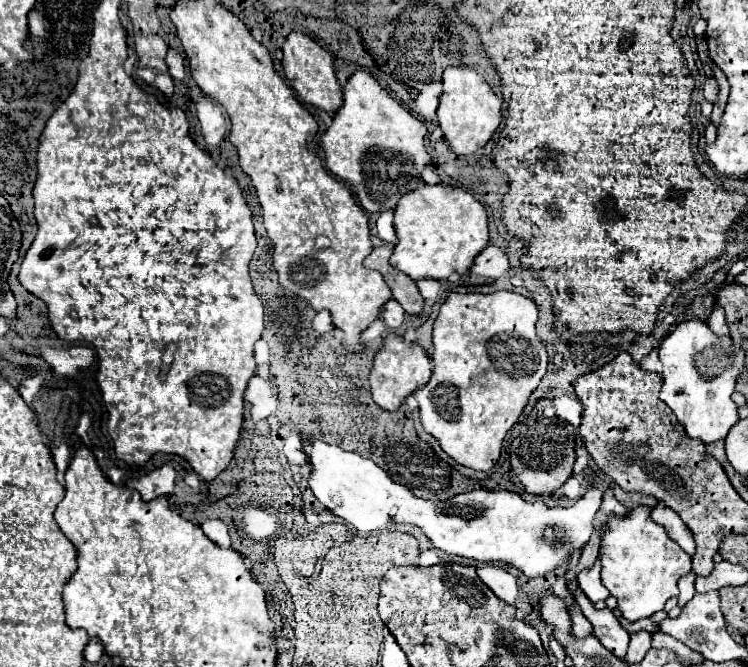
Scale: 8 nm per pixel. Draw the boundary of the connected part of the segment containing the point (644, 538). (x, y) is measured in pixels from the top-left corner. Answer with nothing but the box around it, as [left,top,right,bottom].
[603,507,691,621]

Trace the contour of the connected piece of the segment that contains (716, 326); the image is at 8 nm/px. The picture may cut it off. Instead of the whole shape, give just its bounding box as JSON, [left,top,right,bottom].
[709,305,729,335]

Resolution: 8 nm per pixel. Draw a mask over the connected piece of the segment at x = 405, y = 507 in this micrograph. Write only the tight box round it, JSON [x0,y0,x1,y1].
[305,437,603,577]

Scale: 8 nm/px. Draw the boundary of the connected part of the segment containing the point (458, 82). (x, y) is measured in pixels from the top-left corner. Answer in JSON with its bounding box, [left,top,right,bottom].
[437,67,501,155]

